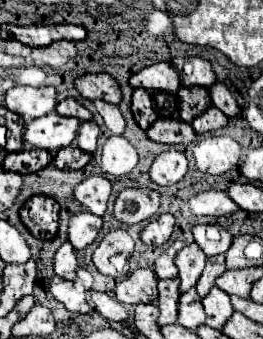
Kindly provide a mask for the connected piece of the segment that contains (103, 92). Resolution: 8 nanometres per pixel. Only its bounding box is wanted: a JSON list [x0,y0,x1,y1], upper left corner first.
[76,74,122,104]

